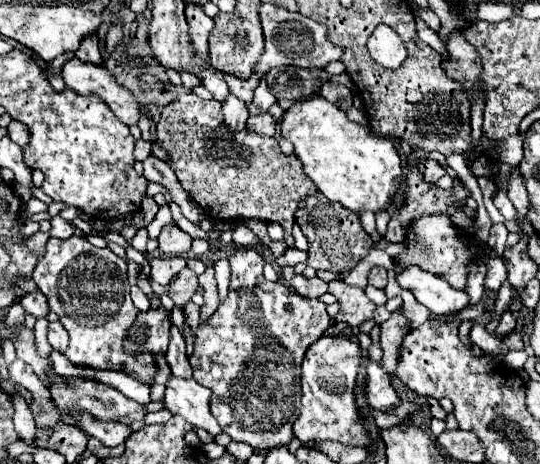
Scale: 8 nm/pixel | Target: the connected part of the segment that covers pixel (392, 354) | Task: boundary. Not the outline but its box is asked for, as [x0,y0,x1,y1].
[379,311,409,377]

